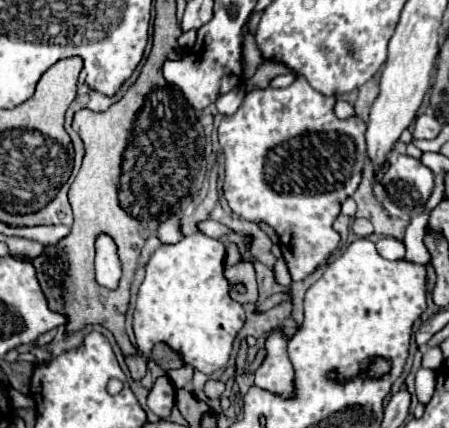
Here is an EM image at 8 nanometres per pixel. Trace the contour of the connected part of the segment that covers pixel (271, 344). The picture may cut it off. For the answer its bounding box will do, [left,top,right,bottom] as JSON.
[255,331,295,395]

